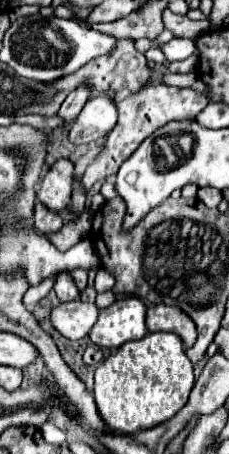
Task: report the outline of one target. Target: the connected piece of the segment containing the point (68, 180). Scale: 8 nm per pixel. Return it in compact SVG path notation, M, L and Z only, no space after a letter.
M60 158L44 176L38 200L52 212L62 212L70 206L70 188L72 188L74 164Z

